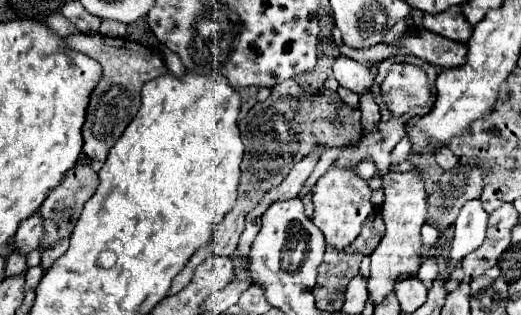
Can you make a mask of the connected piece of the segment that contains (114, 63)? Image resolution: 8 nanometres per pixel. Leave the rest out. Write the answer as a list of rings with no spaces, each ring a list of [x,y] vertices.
[[[74,34],[74,36],[66,38],[66,44],[78,52],[88,54],[96,62],[100,62],[104,68],[102,80],[90,96],[82,136],[84,136],[84,154],[92,160],[106,160],[108,150],[122,136],[124,128],[128,126],[128,122],[136,116],[136,112],[140,108],[142,86],[148,80],[166,72],[164,60],[154,50],[154,62],[152,62],[150,48],[146,48],[138,42],[130,42],[126,38],[106,38],[106,36],[102,38],[100,34]]]

